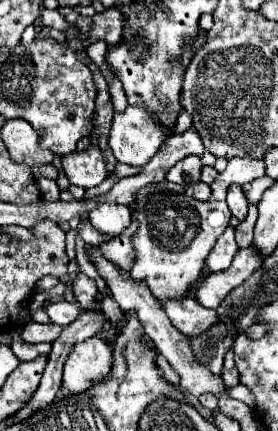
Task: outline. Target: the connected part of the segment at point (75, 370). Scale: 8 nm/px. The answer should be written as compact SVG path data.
M92 336L78 342L64 362L64 396L74 396L86 392L92 384L108 376L112 370L112 348L102 342L102 338Z

